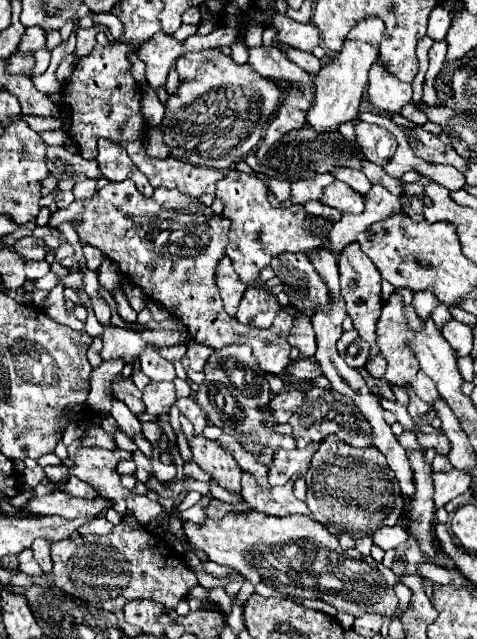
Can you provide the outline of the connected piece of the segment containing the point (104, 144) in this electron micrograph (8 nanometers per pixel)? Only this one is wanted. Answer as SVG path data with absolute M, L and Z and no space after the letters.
M100 139L98 141L98 159L96 161L100 165L102 175L108 181L132 179L136 183L136 189L142 195L150 197L154 193L154 187L148 183L148 177L142 175L142 171L130 161L128 153L118 143L112 143L108 139Z

